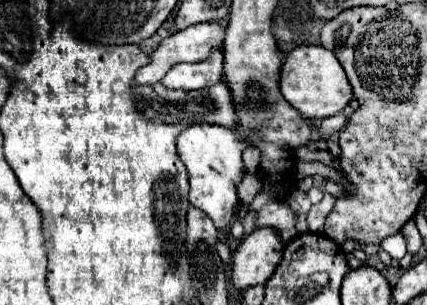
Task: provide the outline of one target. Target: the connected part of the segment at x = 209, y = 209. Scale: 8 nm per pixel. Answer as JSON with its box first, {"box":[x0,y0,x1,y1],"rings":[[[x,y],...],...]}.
{"box":[177,124,247,228],"rings":[[[193,124],[177,136],[177,154],[189,176],[189,202],[205,212],[217,228],[227,228],[233,222],[233,208],[239,202],[237,184],[243,180],[241,154],[247,144],[239,142],[231,128],[219,124]]]}

